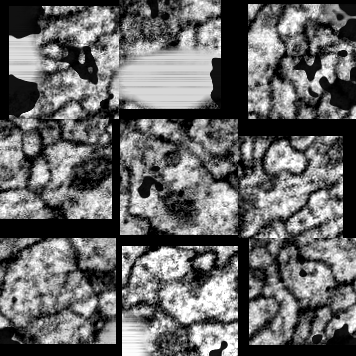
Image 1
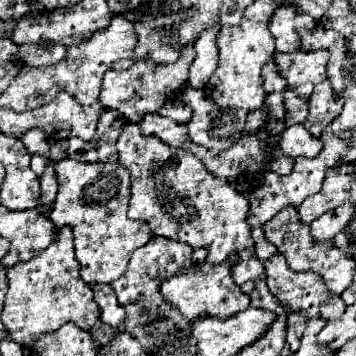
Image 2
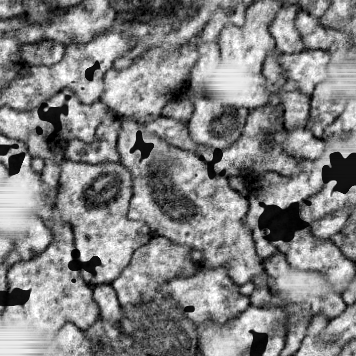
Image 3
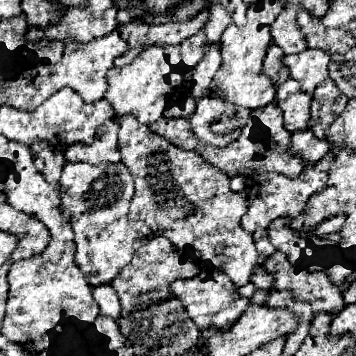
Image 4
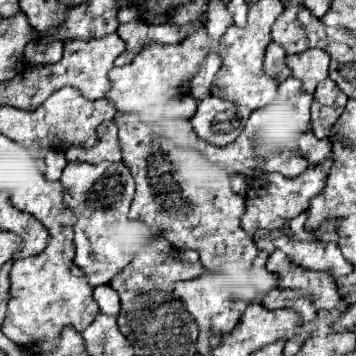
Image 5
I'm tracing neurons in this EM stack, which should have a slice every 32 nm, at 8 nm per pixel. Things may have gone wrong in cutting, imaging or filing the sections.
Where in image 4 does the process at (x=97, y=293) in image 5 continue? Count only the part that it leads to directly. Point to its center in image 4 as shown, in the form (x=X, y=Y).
(x=104, y=295)

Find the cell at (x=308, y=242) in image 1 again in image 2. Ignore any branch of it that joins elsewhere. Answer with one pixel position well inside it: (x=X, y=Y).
(x=287, y=232)

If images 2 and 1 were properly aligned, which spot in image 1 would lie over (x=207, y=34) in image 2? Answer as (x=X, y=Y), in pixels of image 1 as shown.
(x=190, y=24)

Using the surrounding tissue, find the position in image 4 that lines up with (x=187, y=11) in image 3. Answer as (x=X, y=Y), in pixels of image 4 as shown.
(x=187, y=11)

